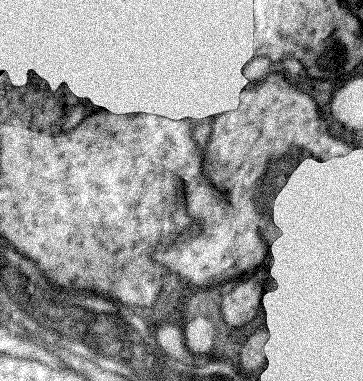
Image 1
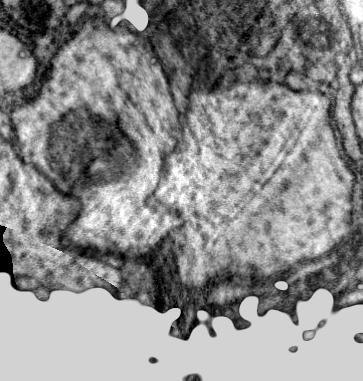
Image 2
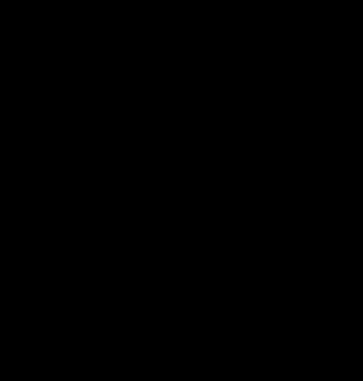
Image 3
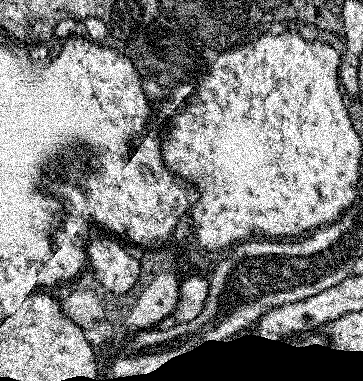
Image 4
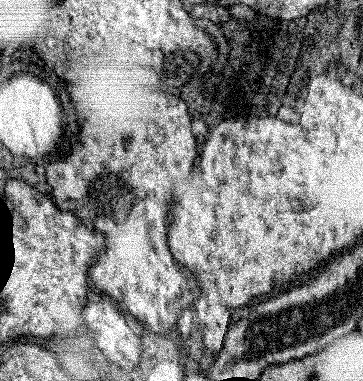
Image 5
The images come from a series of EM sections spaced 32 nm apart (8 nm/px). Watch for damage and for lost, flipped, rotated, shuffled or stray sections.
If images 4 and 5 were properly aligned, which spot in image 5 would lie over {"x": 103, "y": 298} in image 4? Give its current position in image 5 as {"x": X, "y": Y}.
{"x": 105, "y": 368}

